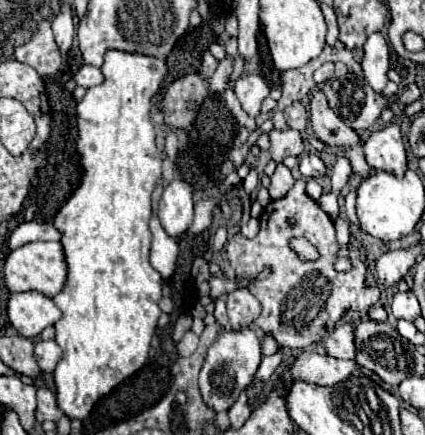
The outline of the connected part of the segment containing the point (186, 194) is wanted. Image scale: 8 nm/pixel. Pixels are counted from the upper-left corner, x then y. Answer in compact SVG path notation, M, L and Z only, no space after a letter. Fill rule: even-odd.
M172 179L160 197L158 217L168 235L182 235L194 217L194 201L192 201L192 185L182 179Z

